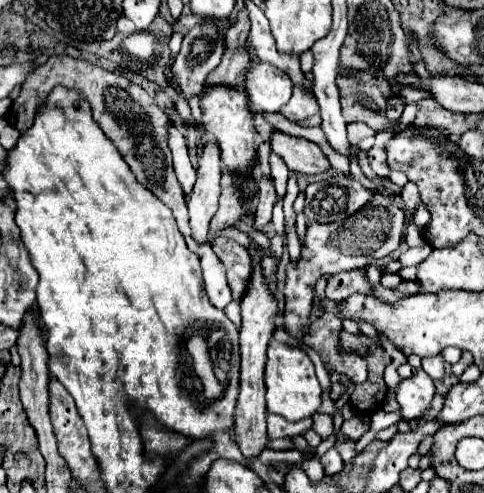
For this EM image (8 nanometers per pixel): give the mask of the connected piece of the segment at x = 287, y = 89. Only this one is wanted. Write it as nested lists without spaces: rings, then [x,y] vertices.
[[[254,63],[248,67],[238,85],[248,101],[266,113],[278,113],[292,97],[292,81],[286,73],[268,63]]]

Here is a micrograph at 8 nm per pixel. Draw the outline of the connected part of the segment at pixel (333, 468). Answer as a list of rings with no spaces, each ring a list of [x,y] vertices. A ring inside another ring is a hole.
[[[332,447],[328,453],[324,453],[324,455],[320,457],[320,463],[322,463],[326,475],[334,475],[334,473],[338,473],[338,471],[344,467],[344,461],[340,459],[336,447]]]

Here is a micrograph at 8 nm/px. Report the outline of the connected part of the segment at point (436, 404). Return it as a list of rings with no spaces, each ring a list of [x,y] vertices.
[[[436,393],[432,400],[432,405],[431,405],[432,409],[428,411],[423,418],[417,420],[417,424],[423,425],[424,423],[426,423],[426,421],[428,421],[428,419],[433,419],[434,417],[437,417],[444,405],[444,399],[445,395],[439,395]]]

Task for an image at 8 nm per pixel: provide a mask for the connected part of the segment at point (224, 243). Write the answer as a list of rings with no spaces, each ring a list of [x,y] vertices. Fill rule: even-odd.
[[[216,237],[210,241],[210,245],[226,267],[226,277],[228,277],[228,285],[232,289],[232,299],[240,303],[240,297],[244,297],[250,275],[252,275],[250,253],[226,237]]]

